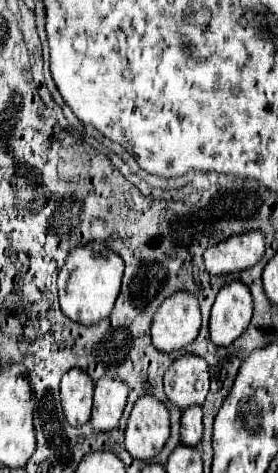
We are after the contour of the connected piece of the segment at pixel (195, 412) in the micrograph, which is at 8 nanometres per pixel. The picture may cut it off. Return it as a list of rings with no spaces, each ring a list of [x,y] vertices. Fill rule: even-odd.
[[[194,406],[182,412],[182,444],[188,444],[190,448],[196,448],[202,440],[202,408]]]

